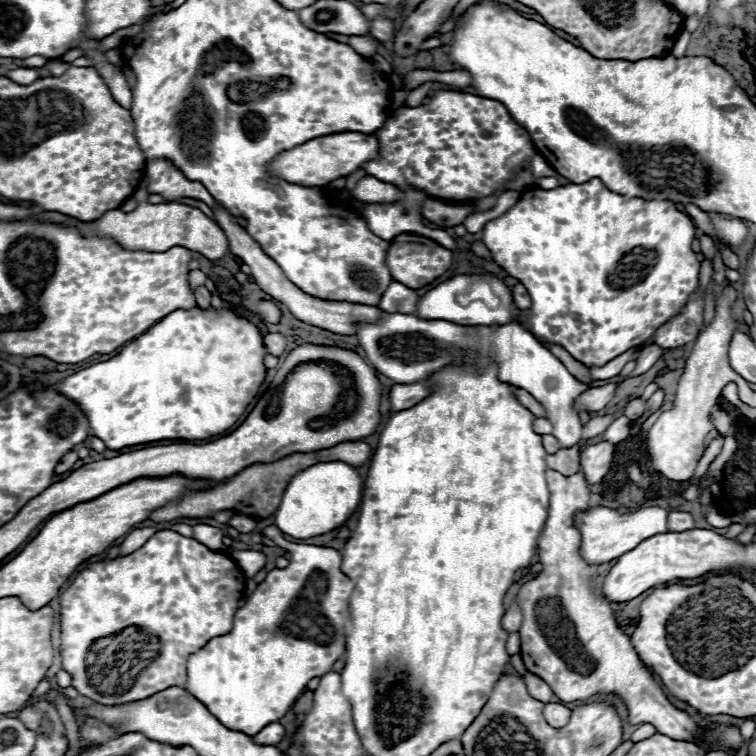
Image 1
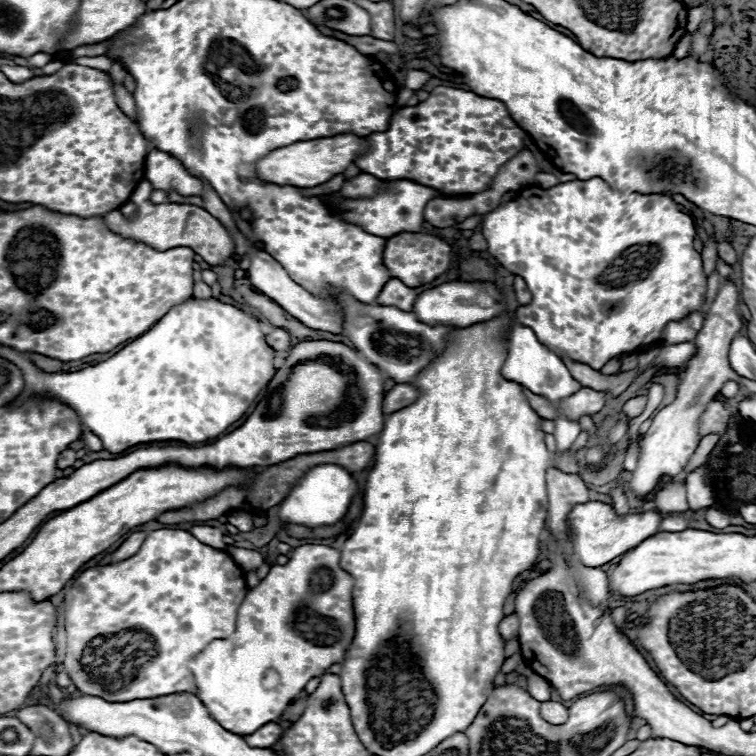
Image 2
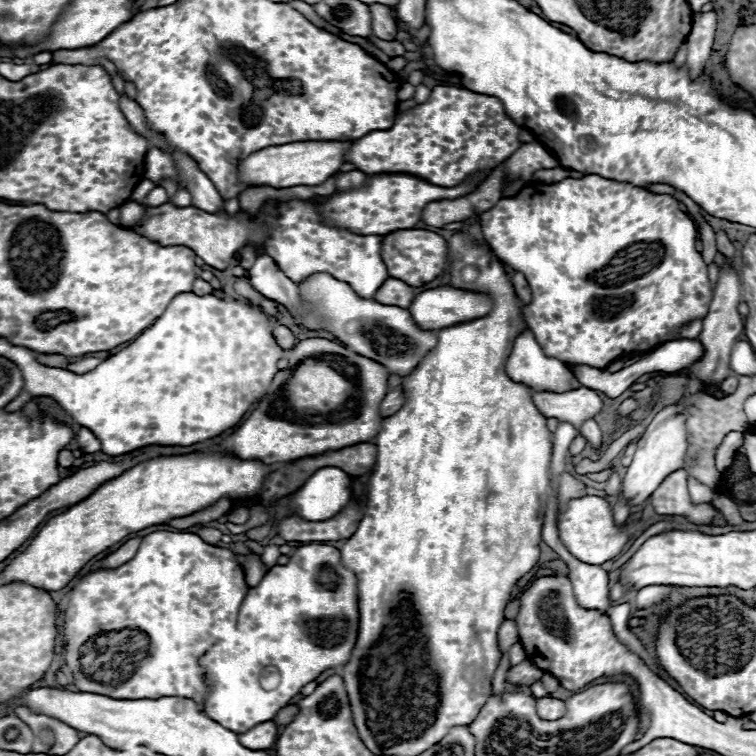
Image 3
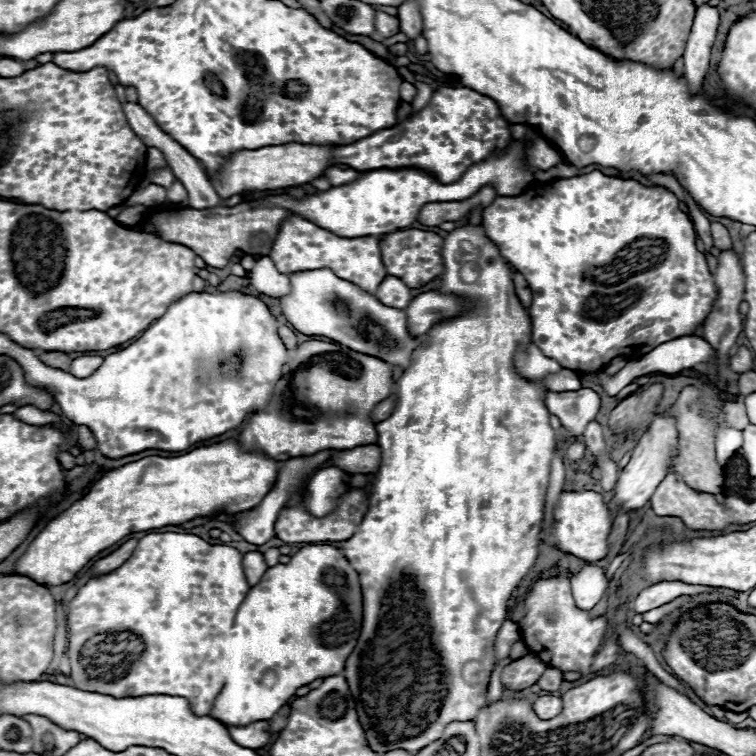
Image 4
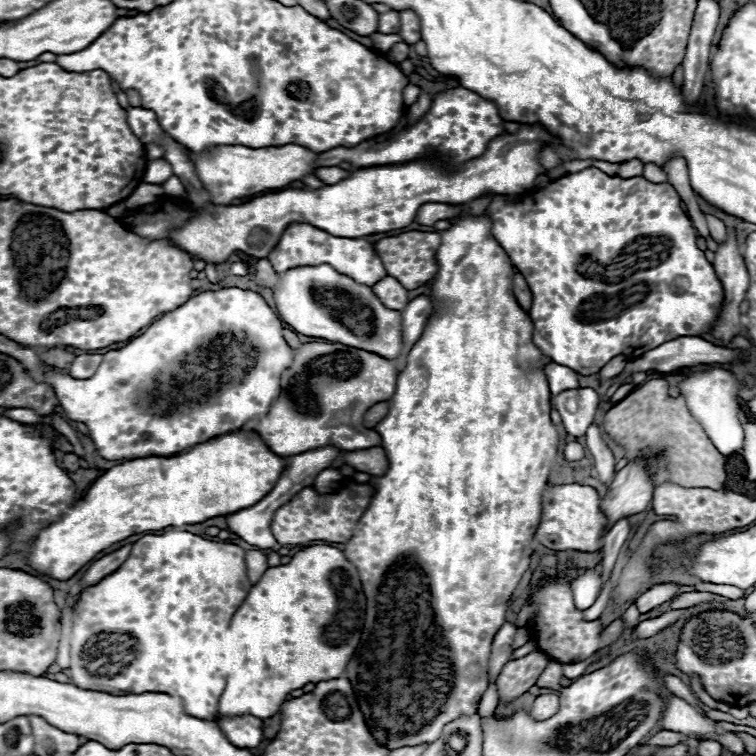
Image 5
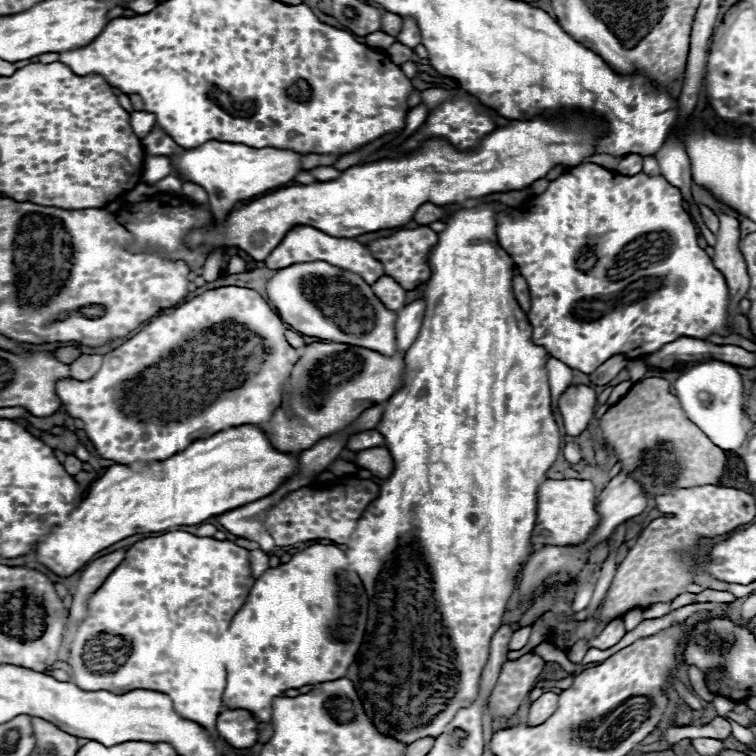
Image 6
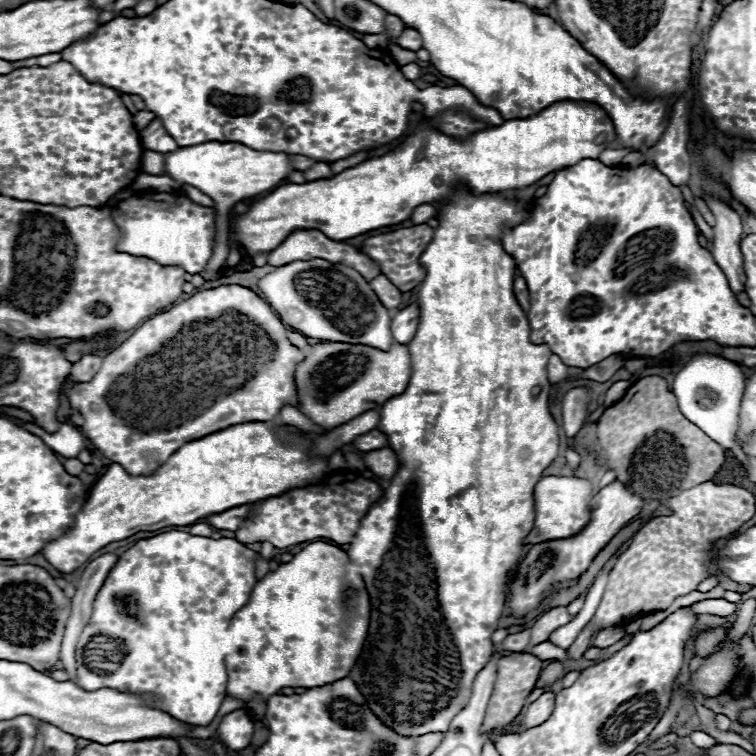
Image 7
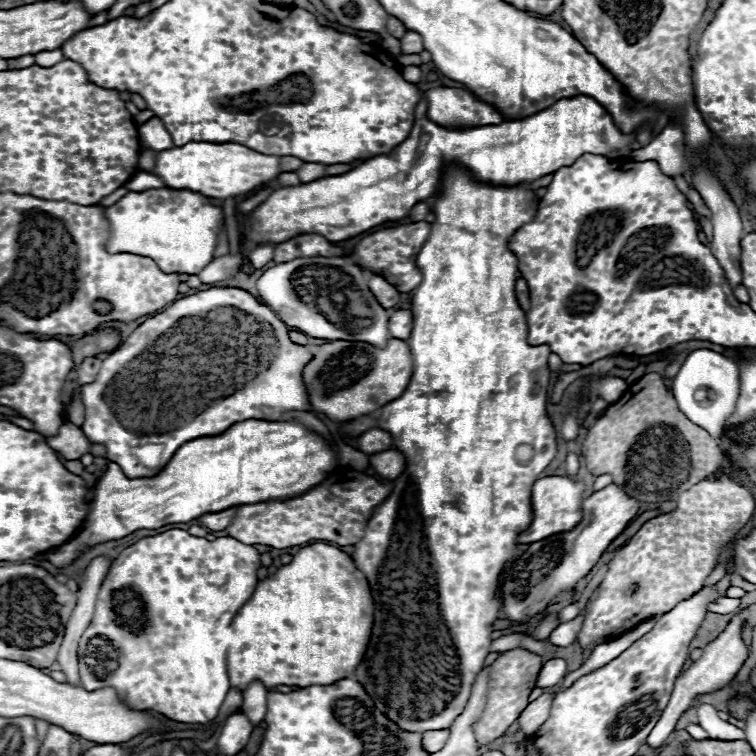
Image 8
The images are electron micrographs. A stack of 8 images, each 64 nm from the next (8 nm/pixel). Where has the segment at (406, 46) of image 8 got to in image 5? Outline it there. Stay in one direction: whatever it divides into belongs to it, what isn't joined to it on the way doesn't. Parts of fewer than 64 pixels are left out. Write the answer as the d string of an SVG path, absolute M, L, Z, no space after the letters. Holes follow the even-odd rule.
M406 10L406 12L400 12L400 20L402 20L402 26L400 26L402 42L416 44L420 40L420 20L418 20L418 16L414 12Z

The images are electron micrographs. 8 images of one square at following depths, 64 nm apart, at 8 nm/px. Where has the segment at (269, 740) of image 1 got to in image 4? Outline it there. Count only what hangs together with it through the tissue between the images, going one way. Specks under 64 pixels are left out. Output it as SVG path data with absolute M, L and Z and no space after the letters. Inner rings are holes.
M260 720L260 722L250 722L246 726L226 726L232 740L244 748L262 748L264 744L268 744L270 740L270 732L268 732L268 722Z

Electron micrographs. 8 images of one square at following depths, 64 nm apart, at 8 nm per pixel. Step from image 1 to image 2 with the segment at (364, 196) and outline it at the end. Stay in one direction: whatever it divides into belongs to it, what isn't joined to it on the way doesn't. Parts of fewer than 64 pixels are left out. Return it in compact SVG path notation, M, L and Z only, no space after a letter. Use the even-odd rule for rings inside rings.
M358 174L352 180L346 180L340 188L342 196L374 196L378 192L380 180L370 174Z

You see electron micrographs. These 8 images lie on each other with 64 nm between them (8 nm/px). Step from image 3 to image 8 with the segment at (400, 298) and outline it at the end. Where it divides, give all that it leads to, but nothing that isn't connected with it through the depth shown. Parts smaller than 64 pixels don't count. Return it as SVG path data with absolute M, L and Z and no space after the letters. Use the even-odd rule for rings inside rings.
M372 276L368 280L368 288L372 290L372 294L376 296L376 300L384 308L394 308L398 304L398 298L400 298L398 290L392 284L388 284L386 280L382 280L382 276Z

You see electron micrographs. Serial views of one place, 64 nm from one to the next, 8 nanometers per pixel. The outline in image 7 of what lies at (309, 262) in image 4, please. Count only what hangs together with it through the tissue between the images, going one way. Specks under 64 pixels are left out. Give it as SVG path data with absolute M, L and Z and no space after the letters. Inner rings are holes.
M296 230L292 232L278 248L270 252L268 264L282 266L290 264L294 260L312 260L312 258L324 258L334 264L346 264L354 270L358 270L368 282L374 280L378 272L378 264L372 260L366 260L358 248L348 246L344 242L336 242L326 238L318 230Z

